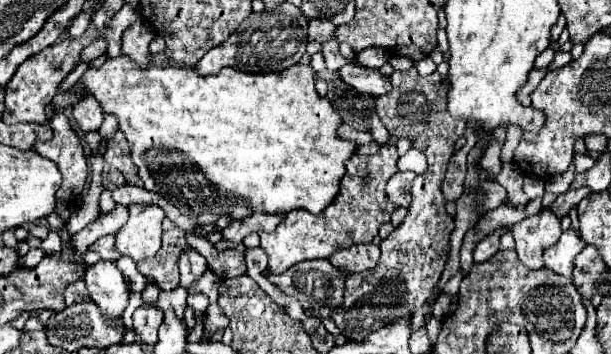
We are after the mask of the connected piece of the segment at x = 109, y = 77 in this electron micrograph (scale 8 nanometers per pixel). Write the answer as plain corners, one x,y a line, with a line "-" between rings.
119,55
115,59
107,57
103,67
99,69
87,69
85,75
75,83
73,91
81,91
83,97
93,95
99,105
103,107
105,115
117,117
117,127
125,135
125,139
131,145
131,159
139,169
139,177
145,183
145,189
163,191
161,195
169,199
179,211
193,213
195,217
205,217
205,223
215,223
221,215
229,217
247,217
251,211
265,211
265,213
289,213
293,209
305,209
311,213
321,213
339,193
339,183
345,175
345,161
353,155
357,145
353,141
345,141
337,137
337,127
341,125
341,117
333,111
331,103
327,99
321,99
315,91
313,81
313,69
311,65
293,65
291,69
285,69
281,73
243,73
233,67
223,67
217,75
199,75
197,71
189,67
173,67
173,65
159,65
149,63
145,69
141,69
131,57

